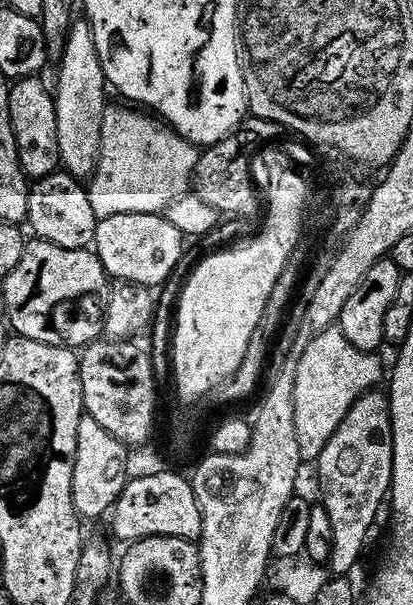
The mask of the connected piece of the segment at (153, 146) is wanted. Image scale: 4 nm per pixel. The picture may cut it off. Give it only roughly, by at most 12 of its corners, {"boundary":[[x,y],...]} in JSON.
{"boundary":[[123,105],[101,119],[96,219],[163,213],[200,154]]}

